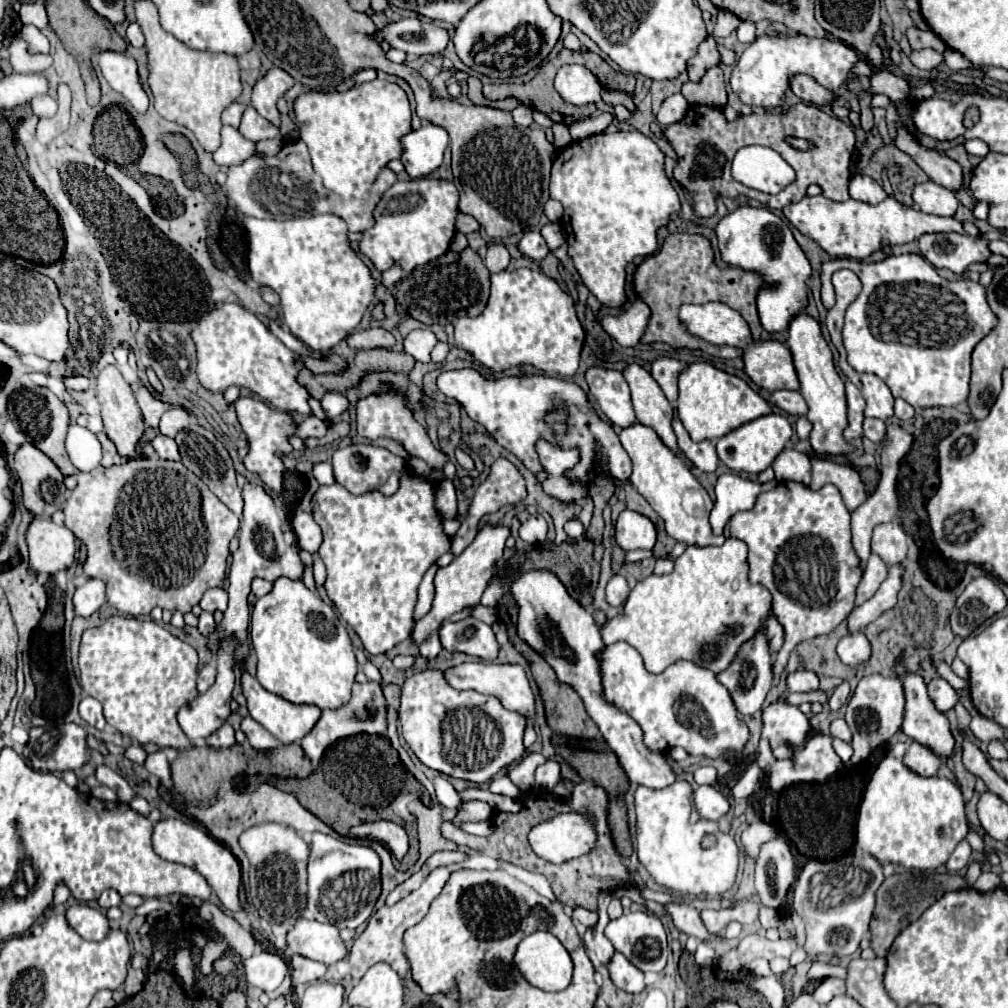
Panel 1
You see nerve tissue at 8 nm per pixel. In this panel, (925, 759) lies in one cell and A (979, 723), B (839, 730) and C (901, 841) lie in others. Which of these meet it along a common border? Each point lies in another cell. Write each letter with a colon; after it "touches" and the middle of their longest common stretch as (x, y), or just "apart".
A: apart
B: apart
C: touches (915, 772)

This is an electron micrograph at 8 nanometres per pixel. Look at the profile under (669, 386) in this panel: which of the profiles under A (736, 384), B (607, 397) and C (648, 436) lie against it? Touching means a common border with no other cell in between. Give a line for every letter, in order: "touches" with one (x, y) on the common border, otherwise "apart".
A: touches (678, 386)
B: apart
C: apart

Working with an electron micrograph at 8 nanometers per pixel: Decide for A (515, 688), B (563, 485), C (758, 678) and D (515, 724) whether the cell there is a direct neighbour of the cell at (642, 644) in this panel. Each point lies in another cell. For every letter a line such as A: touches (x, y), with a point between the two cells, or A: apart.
A: apart
B: apart
C: touches (743, 644)
D: apart

